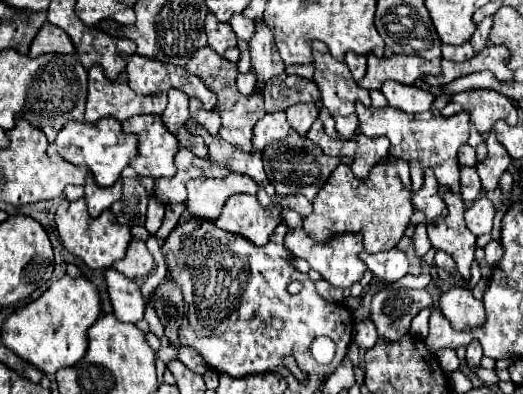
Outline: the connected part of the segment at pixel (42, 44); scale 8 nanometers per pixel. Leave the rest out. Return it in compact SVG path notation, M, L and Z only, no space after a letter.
M46 23L40 33L36 35L36 39L30 45L30 57L38 57L38 55L46 55L46 53L60 53L60 55L76 55L72 39L66 35L66 31L62 31L60 27L54 27L52 23Z

